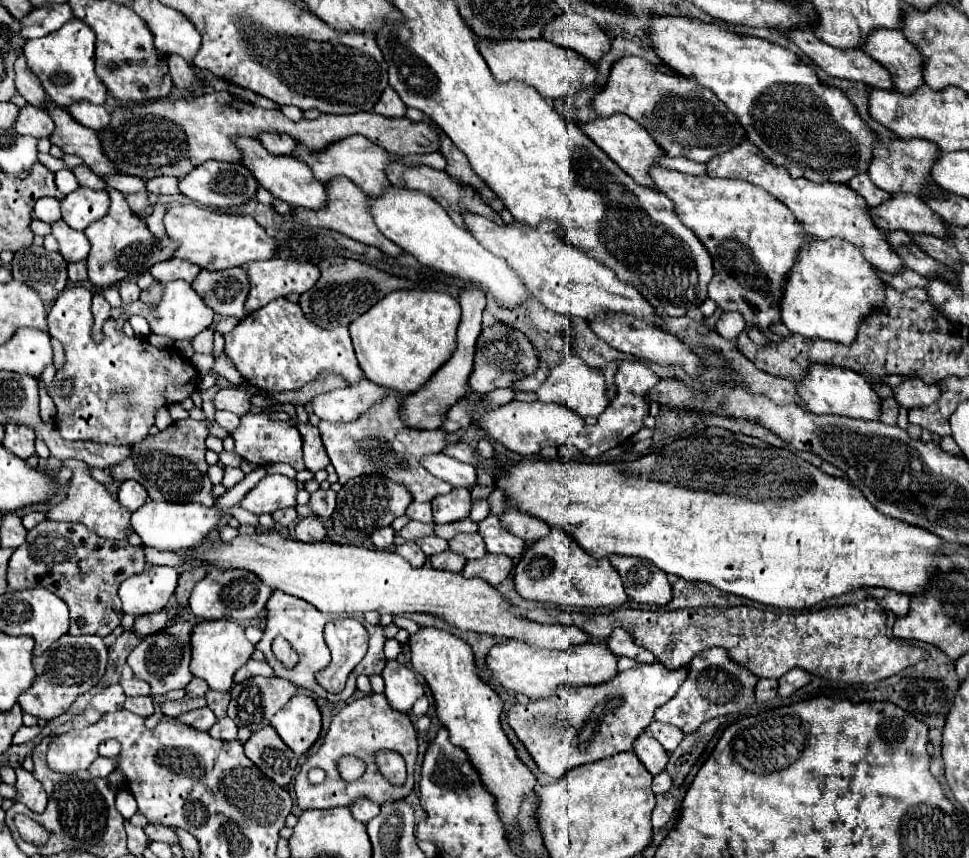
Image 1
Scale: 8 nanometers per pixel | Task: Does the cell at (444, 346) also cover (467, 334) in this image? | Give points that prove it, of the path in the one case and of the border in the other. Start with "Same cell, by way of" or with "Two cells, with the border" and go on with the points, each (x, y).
Two cells, with the border (404, 397), (414, 394), (417, 390), (423, 388), (433, 377), (433, 374), (455, 352), (456, 333), (462, 318), (462, 310), (458, 299)

